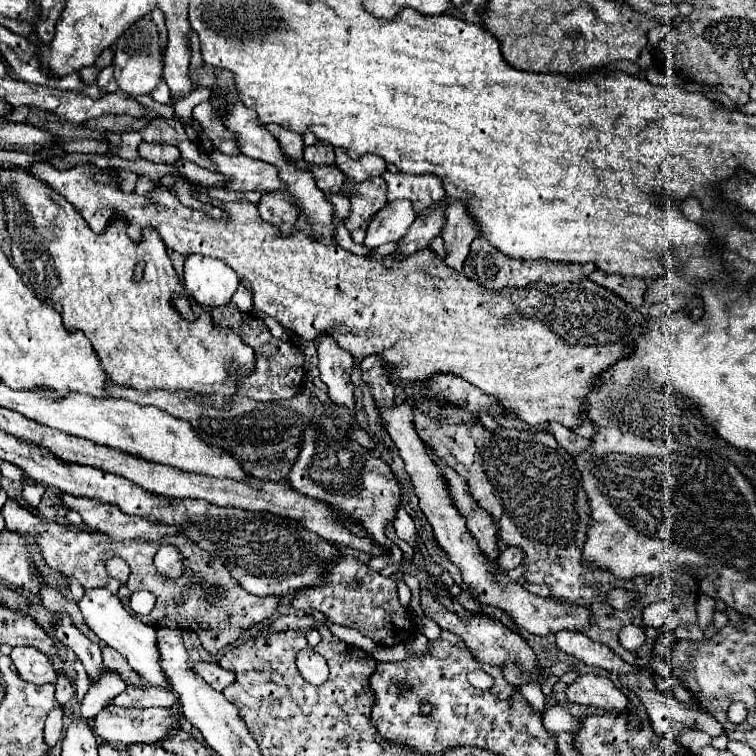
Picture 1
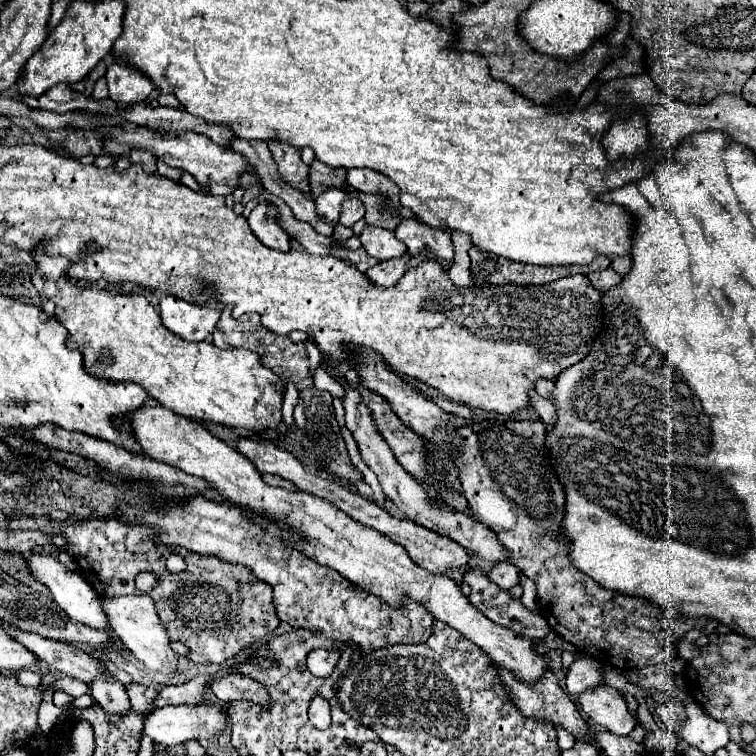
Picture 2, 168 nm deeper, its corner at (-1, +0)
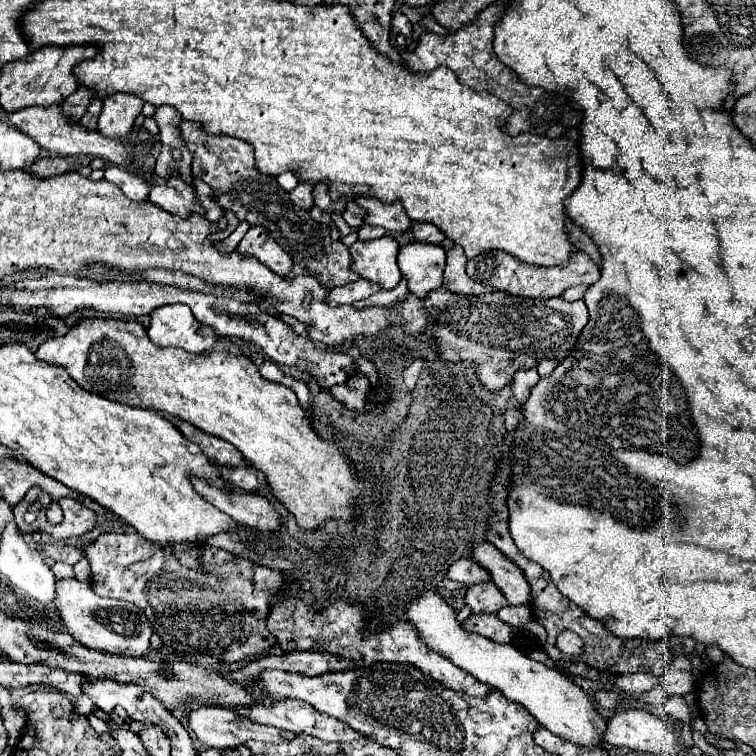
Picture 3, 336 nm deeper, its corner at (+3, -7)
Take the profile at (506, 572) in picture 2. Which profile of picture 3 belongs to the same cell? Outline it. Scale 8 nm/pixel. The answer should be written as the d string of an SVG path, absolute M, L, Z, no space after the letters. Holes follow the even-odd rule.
M484 582L468 588L464 604L470 608L470 614L496 614L500 608L508 606L508 600L494 582Z

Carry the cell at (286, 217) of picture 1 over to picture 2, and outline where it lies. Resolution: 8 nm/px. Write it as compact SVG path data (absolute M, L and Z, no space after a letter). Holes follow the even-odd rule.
M270 203L256 205L252 209L252 213L248 215L248 223L250 223L250 229L254 231L254 235L266 247L278 249L278 251L288 251L290 249L288 233L278 223L278 209L276 209L276 205L270 205Z

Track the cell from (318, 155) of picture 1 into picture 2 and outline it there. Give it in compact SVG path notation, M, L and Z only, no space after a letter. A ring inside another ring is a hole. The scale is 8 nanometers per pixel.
M312 161L310 165L310 187L312 195L318 197L326 187L346 187L346 169L332 169L330 165L324 165L322 161Z

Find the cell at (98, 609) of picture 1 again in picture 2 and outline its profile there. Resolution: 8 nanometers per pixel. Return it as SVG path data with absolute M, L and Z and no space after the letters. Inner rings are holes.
M32 555L28 561L28 567L30 567L32 575L50 589L54 601L66 611L68 617L72 617L72 621L80 621L80 625L88 625L96 631L106 631L108 637L112 637L112 641L116 641L116 645L120 645L120 639L112 631L108 631L108 617L104 617L104 609L100 609L98 595L94 595L92 585L88 585L88 581L84 581L84 577L78 571L68 571L56 559L44 557L44 555Z

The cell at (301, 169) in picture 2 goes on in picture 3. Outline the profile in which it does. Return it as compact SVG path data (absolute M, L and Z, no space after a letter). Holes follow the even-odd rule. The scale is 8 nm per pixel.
M298 184L298 186L290 192L290 198L292 198L292 202L294 202L298 208L310 210L310 208L314 206L312 190L314 190L314 184Z

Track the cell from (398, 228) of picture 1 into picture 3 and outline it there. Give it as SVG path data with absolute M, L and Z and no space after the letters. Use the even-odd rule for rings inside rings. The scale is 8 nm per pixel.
M382 236L368 242L354 242L350 246L352 256L352 270L370 280L372 284L380 284L380 288L390 290L396 288L402 280L398 268L398 242L392 236Z

